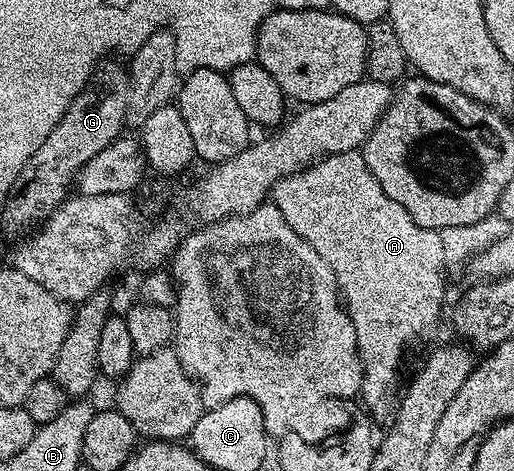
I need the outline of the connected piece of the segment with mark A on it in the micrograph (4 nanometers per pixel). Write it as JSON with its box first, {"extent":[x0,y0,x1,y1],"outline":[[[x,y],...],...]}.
{"extent":[272,150,448,419],"outline":[[[358,150],[320,158],[295,174],[282,178],[272,191],[272,205],[280,208],[292,232],[299,234],[320,255],[324,264],[332,268],[345,312],[356,332],[358,359],[362,362],[360,399],[375,419],[384,417],[386,413],[387,417],[396,402],[394,389],[398,386],[398,365],[406,349],[413,342],[432,337],[442,318],[448,265],[439,231],[416,224],[416,220],[412,220],[412,216],[408,216],[408,212],[404,212],[404,208],[384,192],[384,188],[380,188],[376,176],[372,176]]]}

